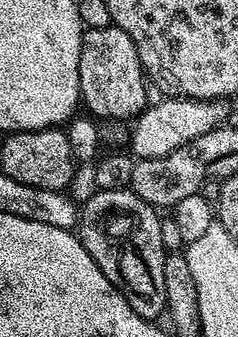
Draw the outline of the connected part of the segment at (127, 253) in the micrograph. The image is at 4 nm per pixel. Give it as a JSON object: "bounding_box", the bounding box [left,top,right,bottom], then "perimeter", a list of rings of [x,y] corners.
{"bounding_box":[78,189,166,321],"perimeter":[[[97,189],[78,209],[78,236],[82,247],[98,263],[102,275],[124,296],[126,303],[147,321],[156,321],[166,309],[164,229],[155,208],[127,189]]]}

